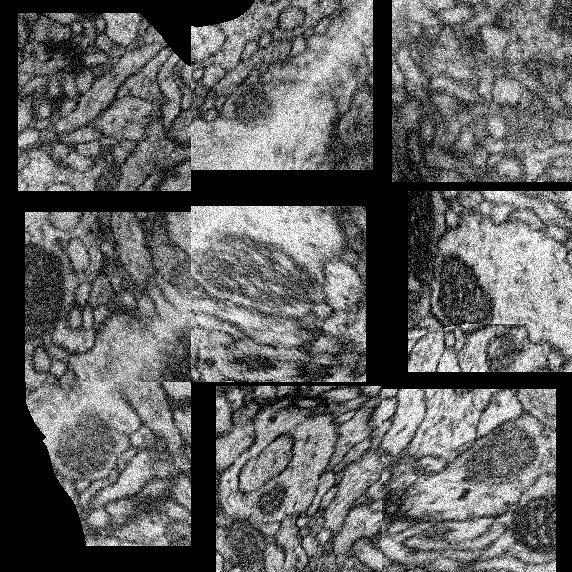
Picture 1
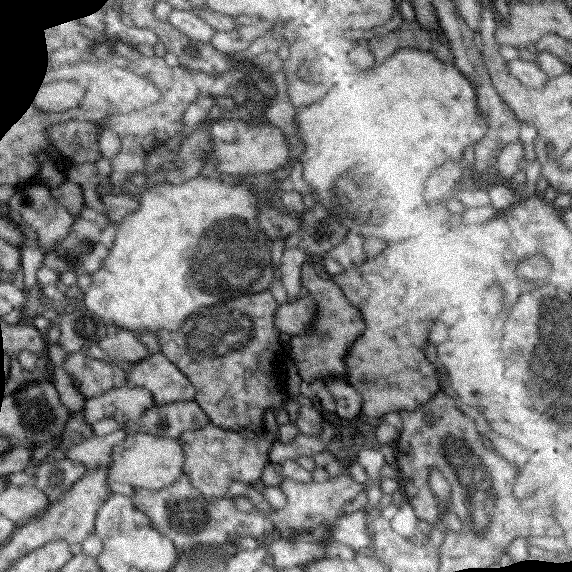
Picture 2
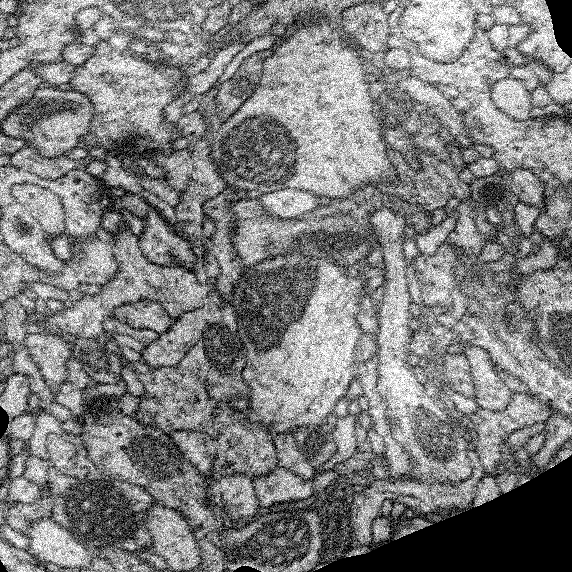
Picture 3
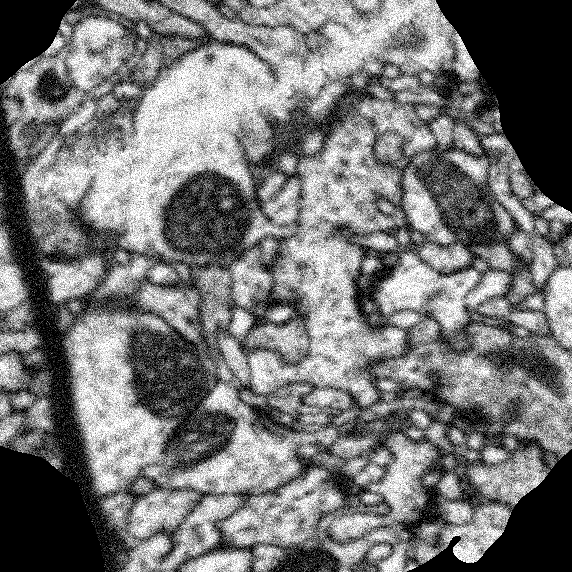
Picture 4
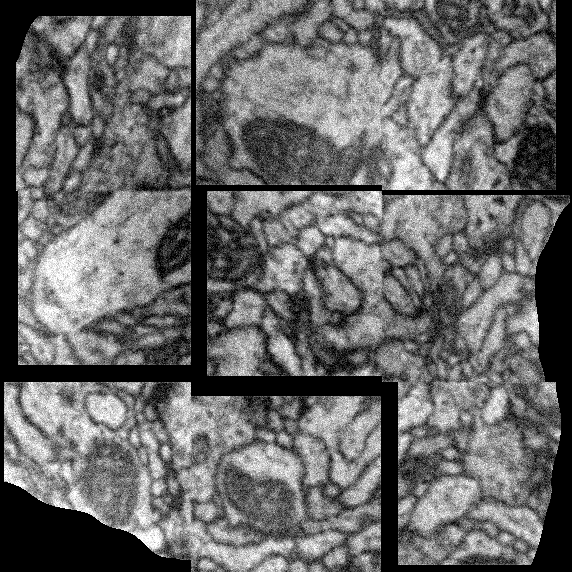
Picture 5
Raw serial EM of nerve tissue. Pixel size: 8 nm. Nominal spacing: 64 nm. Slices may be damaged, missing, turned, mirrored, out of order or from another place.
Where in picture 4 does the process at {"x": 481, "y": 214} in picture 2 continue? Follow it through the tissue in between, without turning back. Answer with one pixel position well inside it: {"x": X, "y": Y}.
{"x": 312, "y": 143}

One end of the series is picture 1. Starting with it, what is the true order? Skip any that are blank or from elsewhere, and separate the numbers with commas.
1, 3, 5, 4, 2

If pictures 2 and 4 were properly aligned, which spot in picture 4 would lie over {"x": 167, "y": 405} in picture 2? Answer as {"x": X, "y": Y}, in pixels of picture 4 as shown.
{"x": 188, "y": 521}

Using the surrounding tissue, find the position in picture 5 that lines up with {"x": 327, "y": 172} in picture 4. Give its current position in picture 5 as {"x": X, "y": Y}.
{"x": 224, "y": 354}

